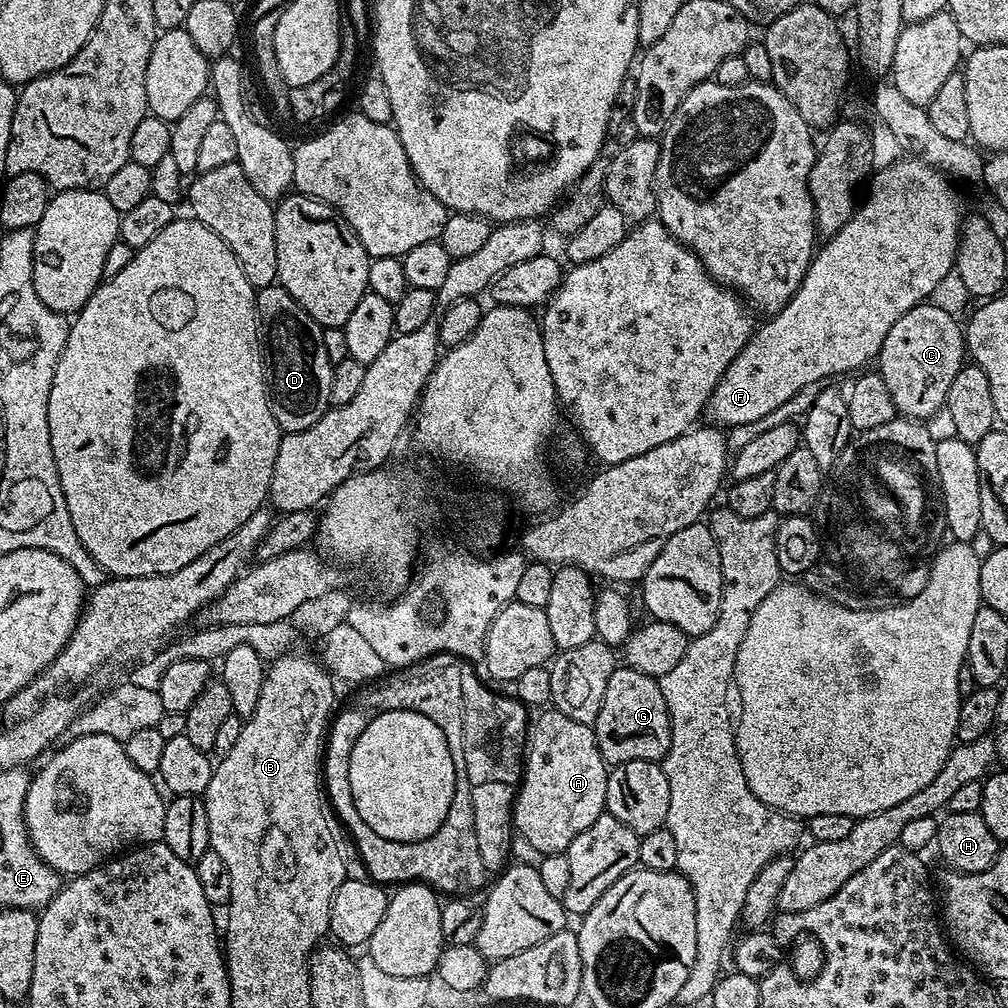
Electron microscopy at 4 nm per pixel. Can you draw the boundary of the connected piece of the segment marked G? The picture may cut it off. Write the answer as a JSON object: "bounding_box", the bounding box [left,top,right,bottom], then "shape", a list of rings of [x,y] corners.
{"bounding_box":[594,666,672,766],"shape":[[[627,666],[616,667],[614,674],[610,674],[610,682],[606,682],[606,694],[602,694],[602,706],[598,710],[594,727],[600,753],[609,766],[639,760],[663,761],[672,745],[672,719],[668,713],[666,698],[662,698],[659,679]]]}

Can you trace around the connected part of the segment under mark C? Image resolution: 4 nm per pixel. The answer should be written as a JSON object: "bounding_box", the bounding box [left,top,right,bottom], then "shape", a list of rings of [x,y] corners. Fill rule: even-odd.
{"bounding_box":[878,302,966,421],"shape":[[[933,302],[917,304],[886,334],[878,357],[878,371],[886,382],[886,390],[894,398],[894,406],[901,417],[927,421],[945,407],[950,382],[966,363],[966,332],[944,308]],[[880,364],[880,365],[879,365]]]}

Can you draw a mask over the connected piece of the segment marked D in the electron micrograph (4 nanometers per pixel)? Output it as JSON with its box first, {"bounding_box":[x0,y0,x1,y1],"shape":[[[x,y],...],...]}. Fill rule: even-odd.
{"bounding_box":[256,283,332,433],"shape":[[[279,283],[259,289],[256,318],[260,346],[264,353],[264,378],[268,382],[268,401],[278,426],[285,433],[306,430],[318,422],[332,404],[330,378],[332,363],[323,342],[324,329],[290,298]]]}

